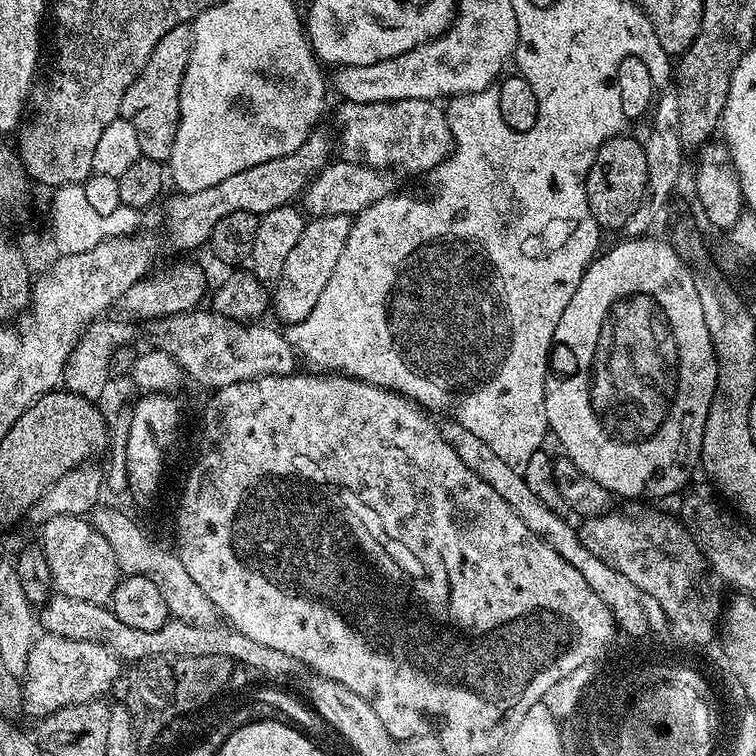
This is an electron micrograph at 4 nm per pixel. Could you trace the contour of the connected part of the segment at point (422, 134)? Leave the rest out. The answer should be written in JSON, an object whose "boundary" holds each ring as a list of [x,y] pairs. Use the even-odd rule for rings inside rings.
{"boundary":[[[395,100],[394,102],[374,102],[373,104],[349,104],[341,103],[341,108],[336,112],[336,120],[340,123],[340,144],[338,140],[338,148],[342,151],[343,159],[354,162],[355,164],[365,164],[371,168],[381,170],[393,170],[392,168],[405,168],[408,172],[428,172],[439,169],[440,165],[448,159],[453,153],[452,135],[450,134],[450,126],[447,125],[445,109],[441,107],[435,100]]]}

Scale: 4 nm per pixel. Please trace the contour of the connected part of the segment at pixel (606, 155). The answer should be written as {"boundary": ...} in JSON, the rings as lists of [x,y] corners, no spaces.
{"boundary":[[[621,134],[612,136],[596,152],[592,169],[586,178],[586,198],[589,199],[590,210],[600,224],[601,229],[623,229],[624,223],[638,210],[642,202],[642,194],[648,185],[646,178],[646,150],[639,139]]]}

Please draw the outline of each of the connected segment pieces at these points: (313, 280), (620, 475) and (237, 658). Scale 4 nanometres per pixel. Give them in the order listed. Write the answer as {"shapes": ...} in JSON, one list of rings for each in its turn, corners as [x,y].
{"shapes":[[[[318,216],[305,223],[302,238],[298,238],[294,250],[290,250],[286,257],[286,266],[282,266],[282,274],[275,281],[270,296],[271,307],[274,312],[276,308],[276,316],[281,320],[281,325],[302,322],[302,318],[314,310],[322,290],[326,290],[326,282],[330,282],[330,274],[334,274],[334,266],[338,266],[338,258],[342,258],[352,221],[353,217],[350,216]]],[[[624,238],[621,244],[616,244],[612,249],[601,251],[596,259],[588,265],[588,269],[584,271],[582,282],[578,282],[578,290],[574,290],[574,298],[570,298],[570,303],[566,306],[566,311],[562,314],[562,318],[558,318],[558,330],[554,330],[554,338],[552,339],[553,347],[550,357],[550,371],[548,380],[544,383],[544,397],[546,398],[546,418],[551,435],[556,435],[556,440],[561,444],[563,455],[569,456],[574,462],[574,466],[578,466],[578,470],[583,475],[588,475],[594,481],[601,484],[613,497],[618,496],[672,496],[688,479],[692,476],[692,471],[698,468],[701,463],[700,447],[704,441],[704,427],[708,421],[708,412],[712,409],[712,400],[716,397],[716,384],[720,381],[720,367],[716,364],[716,350],[712,345],[710,330],[706,328],[706,317],[702,314],[702,298],[698,296],[698,286],[692,277],[692,269],[688,263],[672,249],[671,243],[667,239],[652,240],[653,238]]],[[[59,594],[50,595],[43,603],[38,620],[49,636],[70,638],[74,642],[98,642],[124,662],[145,662],[152,652],[177,652],[180,657],[189,653],[196,653],[197,657],[201,653],[213,653],[225,661],[235,661],[237,665],[244,666],[244,656],[248,656],[248,652],[244,652],[244,640],[232,640],[232,636],[228,636],[230,628],[226,626],[207,628],[172,618],[158,630],[130,630],[130,626],[124,625],[113,614],[111,607],[94,602],[78,602],[78,598],[66,598]]]]}

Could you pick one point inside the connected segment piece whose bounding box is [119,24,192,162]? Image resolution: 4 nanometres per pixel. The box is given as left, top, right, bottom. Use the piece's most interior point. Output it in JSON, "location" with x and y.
{"location":[152,105]}

